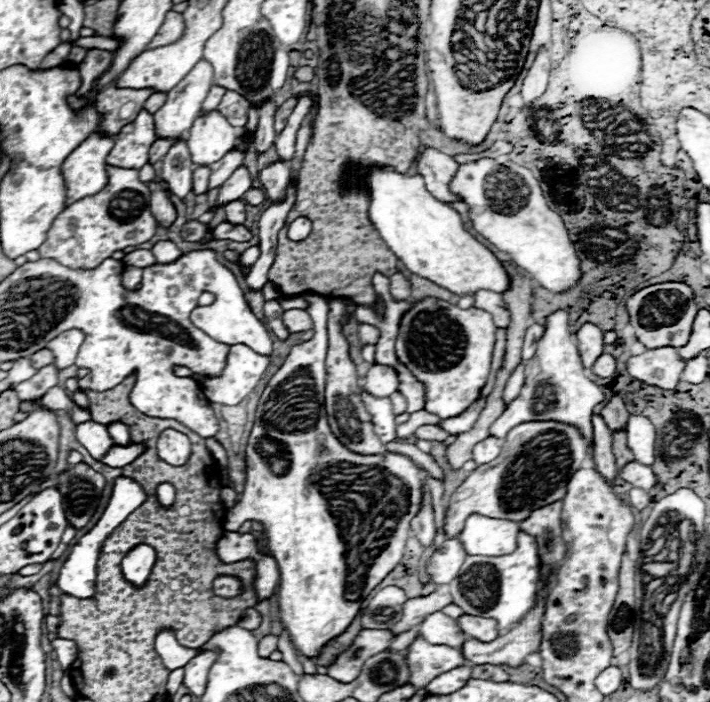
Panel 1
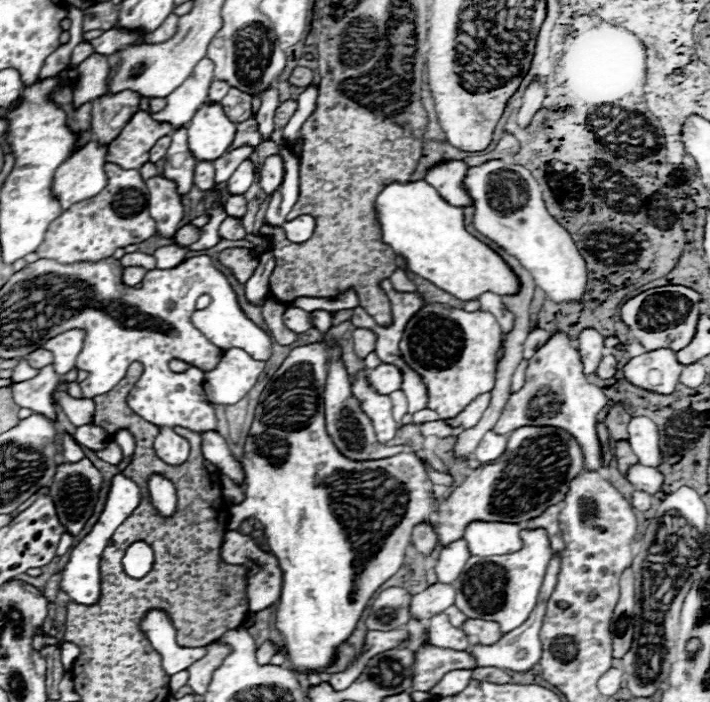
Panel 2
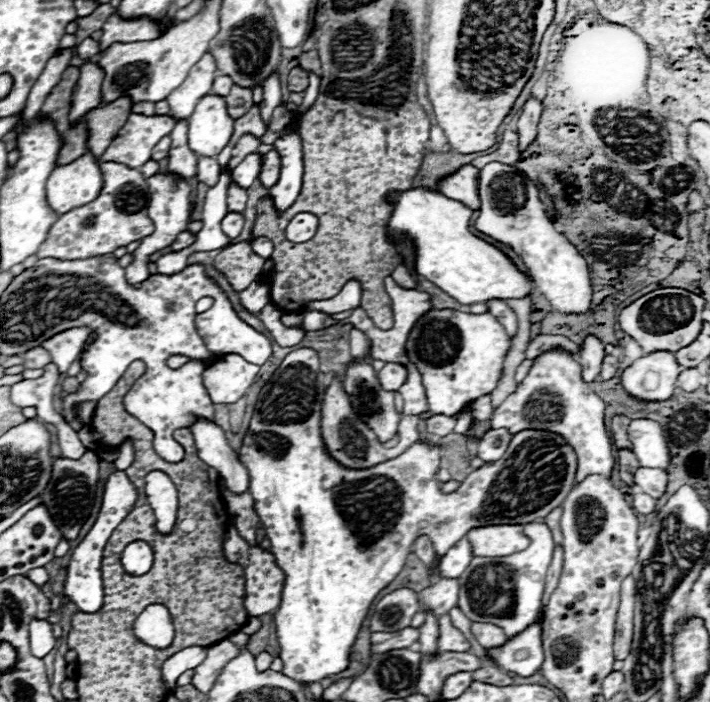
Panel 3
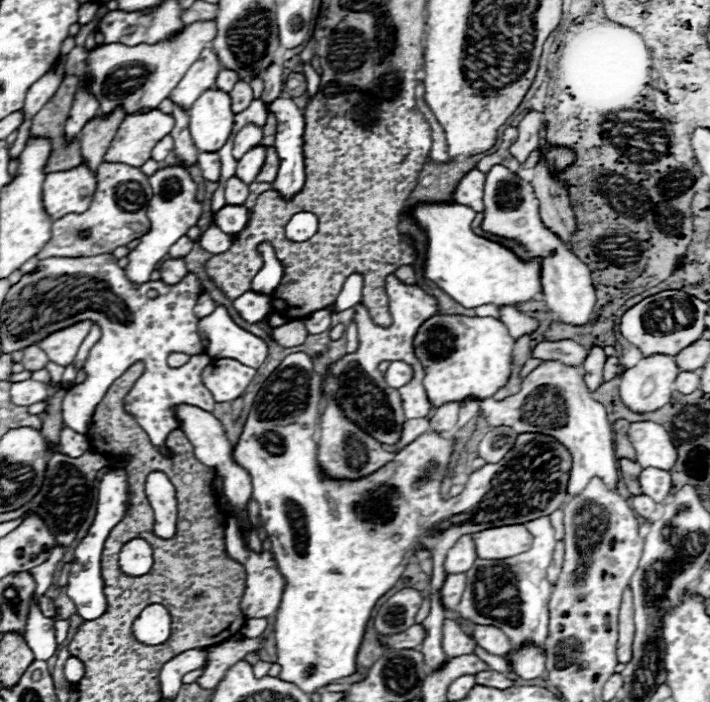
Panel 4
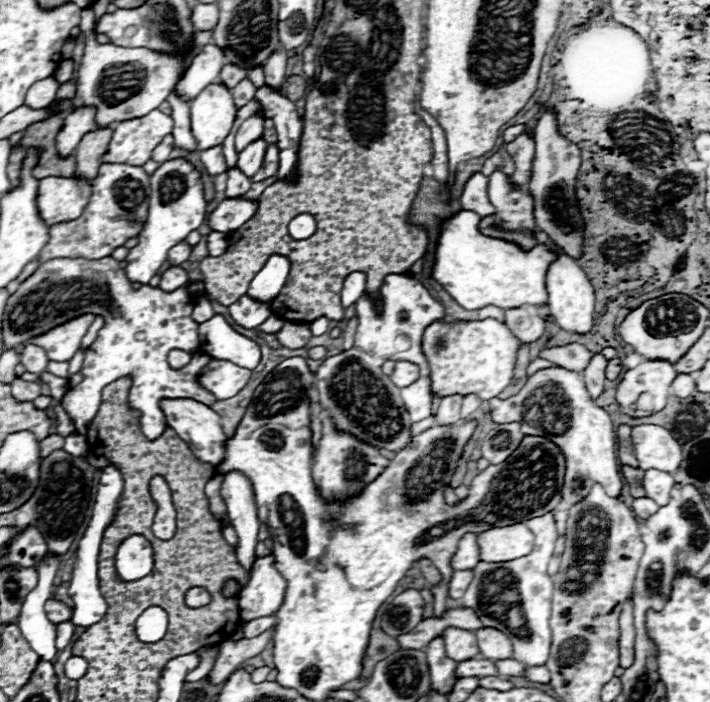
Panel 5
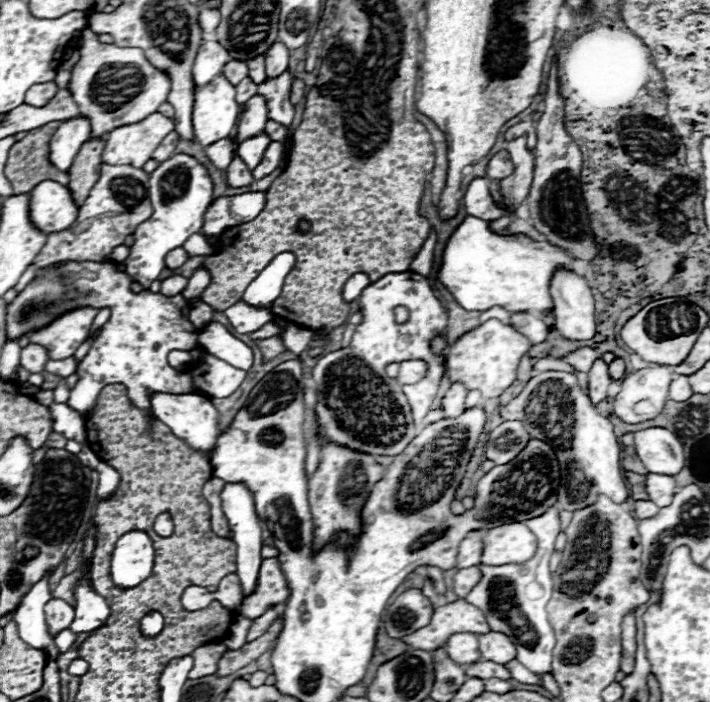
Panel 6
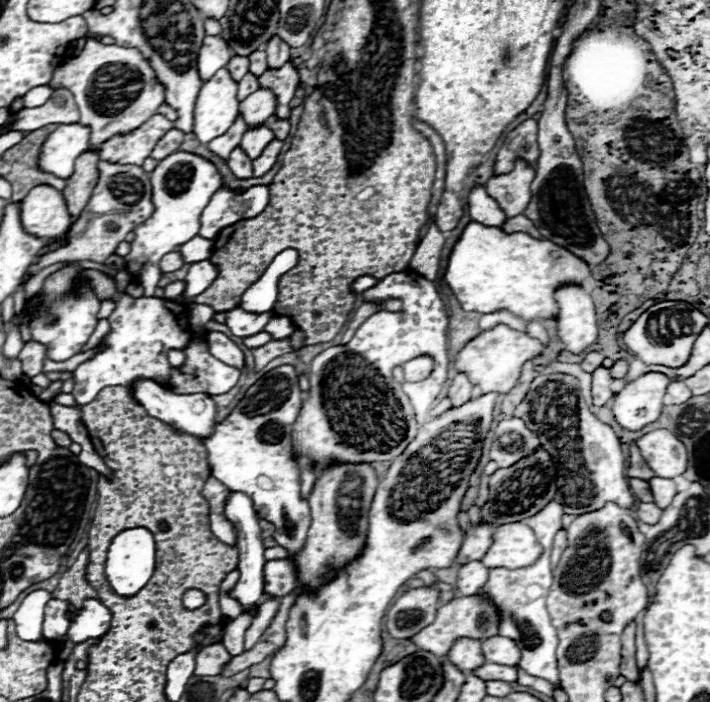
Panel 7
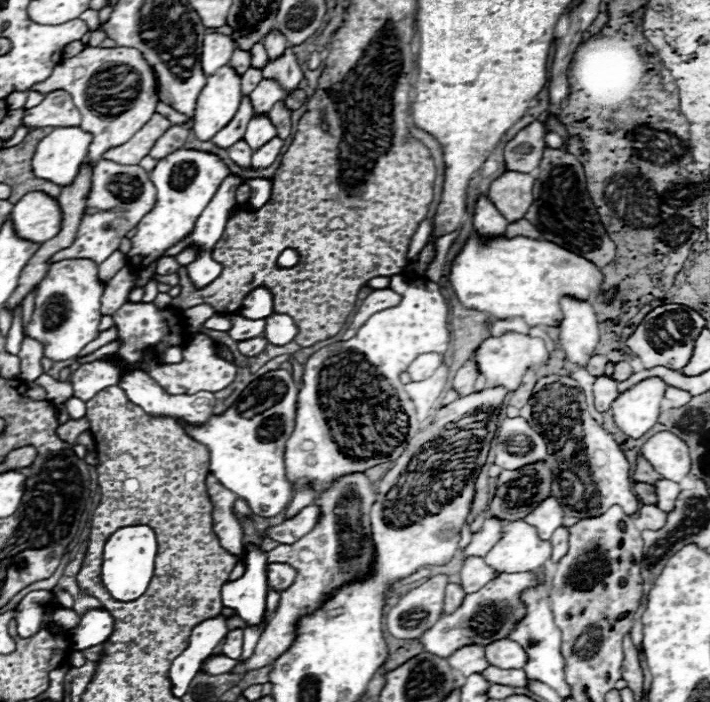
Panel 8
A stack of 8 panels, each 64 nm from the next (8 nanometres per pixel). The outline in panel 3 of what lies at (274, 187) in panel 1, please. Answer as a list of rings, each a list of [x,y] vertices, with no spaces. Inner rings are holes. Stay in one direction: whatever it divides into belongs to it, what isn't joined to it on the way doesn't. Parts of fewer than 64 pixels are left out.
[[[272,150],[264,156],[258,180],[264,188],[272,188],[278,182],[278,178],[280,178],[280,156],[276,150]]]

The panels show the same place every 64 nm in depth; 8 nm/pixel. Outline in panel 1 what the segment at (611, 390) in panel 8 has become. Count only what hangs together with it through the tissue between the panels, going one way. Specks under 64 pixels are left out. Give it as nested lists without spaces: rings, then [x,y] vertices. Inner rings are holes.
[[[586,322],[576,332],[576,340],[578,340],[578,352],[580,352],[584,366],[592,368],[592,364],[596,362],[596,358],[602,354],[602,348],[604,348],[602,330],[598,326]]]

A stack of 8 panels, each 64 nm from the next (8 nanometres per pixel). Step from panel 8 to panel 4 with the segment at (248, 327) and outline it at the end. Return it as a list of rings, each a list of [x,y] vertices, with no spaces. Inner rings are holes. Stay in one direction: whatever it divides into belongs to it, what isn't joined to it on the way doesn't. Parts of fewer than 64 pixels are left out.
[[[248,290],[248,292],[244,292],[242,296],[238,296],[234,300],[234,308],[248,322],[260,322],[260,320],[264,320],[264,316],[268,314],[270,306],[272,306],[270,304],[270,296],[254,292],[254,290]]]

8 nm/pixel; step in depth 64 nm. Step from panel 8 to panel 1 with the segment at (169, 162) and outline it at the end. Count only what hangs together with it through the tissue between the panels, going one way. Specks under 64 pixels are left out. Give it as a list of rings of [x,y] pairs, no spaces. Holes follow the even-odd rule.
[[[162,180],[158,182],[148,182],[152,196],[150,196],[150,210],[154,214],[154,218],[158,220],[160,226],[170,226],[176,218],[176,210],[168,198],[168,190],[166,184]],[[132,266],[124,268],[122,286],[124,286],[126,290],[136,290],[138,284],[140,284],[140,280],[142,280],[142,268],[132,268]]]

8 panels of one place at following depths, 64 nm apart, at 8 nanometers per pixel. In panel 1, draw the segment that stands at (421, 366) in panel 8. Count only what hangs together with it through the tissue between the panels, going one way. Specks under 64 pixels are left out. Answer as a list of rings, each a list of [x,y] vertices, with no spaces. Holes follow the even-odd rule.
[[[374,364],[368,374],[364,376],[364,390],[372,396],[390,396],[392,392],[398,390],[398,376],[392,368],[388,366],[378,366]]]

